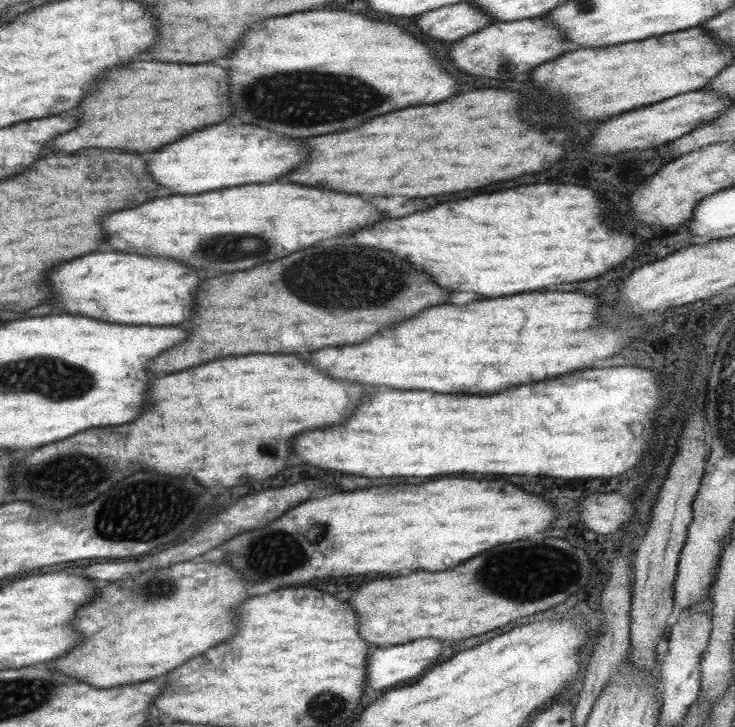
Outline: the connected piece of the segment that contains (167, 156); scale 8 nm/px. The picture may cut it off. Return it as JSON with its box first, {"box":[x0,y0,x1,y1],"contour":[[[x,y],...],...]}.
{"box":[147,124,307,194],"contour":[[[215,124],[197,130],[177,144],[163,146],[147,160],[147,170],[153,180],[169,188],[173,194],[199,194],[241,184],[261,184],[275,180],[293,170],[307,158],[303,140],[293,136],[281,136],[251,124]]]}

